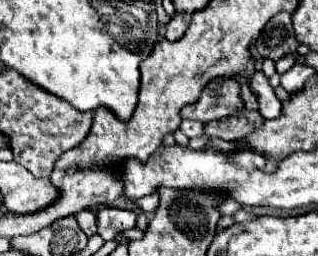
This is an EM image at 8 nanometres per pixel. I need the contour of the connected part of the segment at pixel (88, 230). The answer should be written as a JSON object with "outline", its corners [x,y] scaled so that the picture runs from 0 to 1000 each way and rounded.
{"outline":[[[252,820],[245,836],[233,836],[233,852],[245,859],[245,883],[258,891],[258,906],[270,914],[270,922],[296,922],[302,914],[302,898],[308,898],[308,883],[302,883],[302,828],[296,820]]]}

